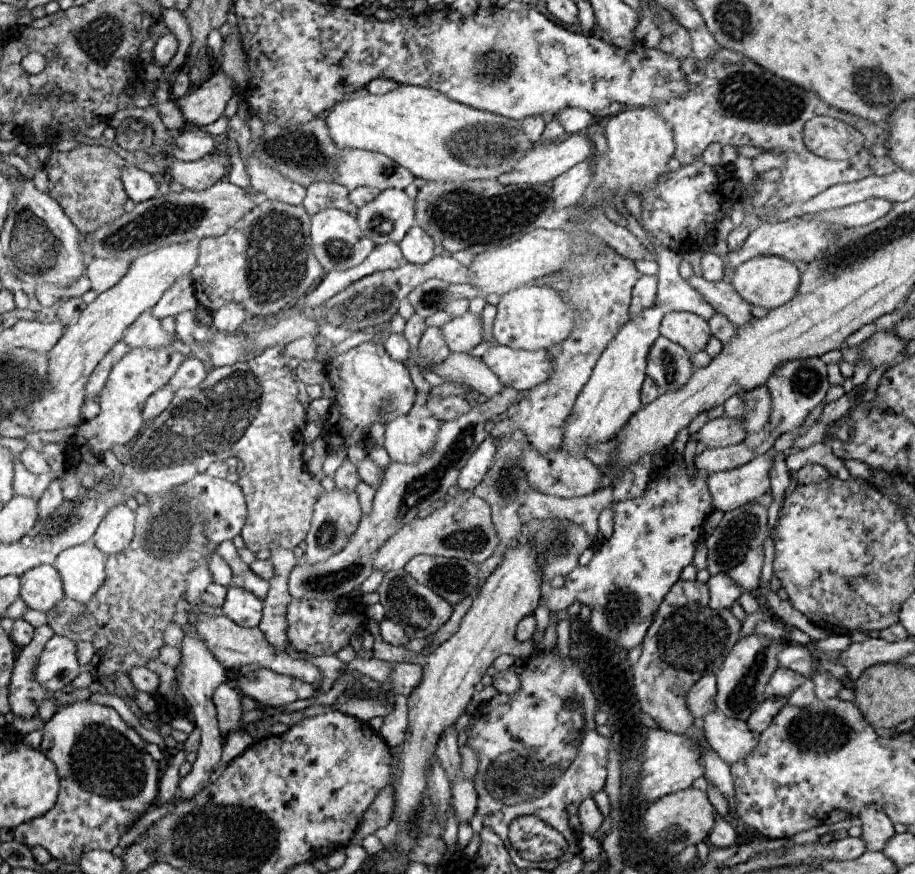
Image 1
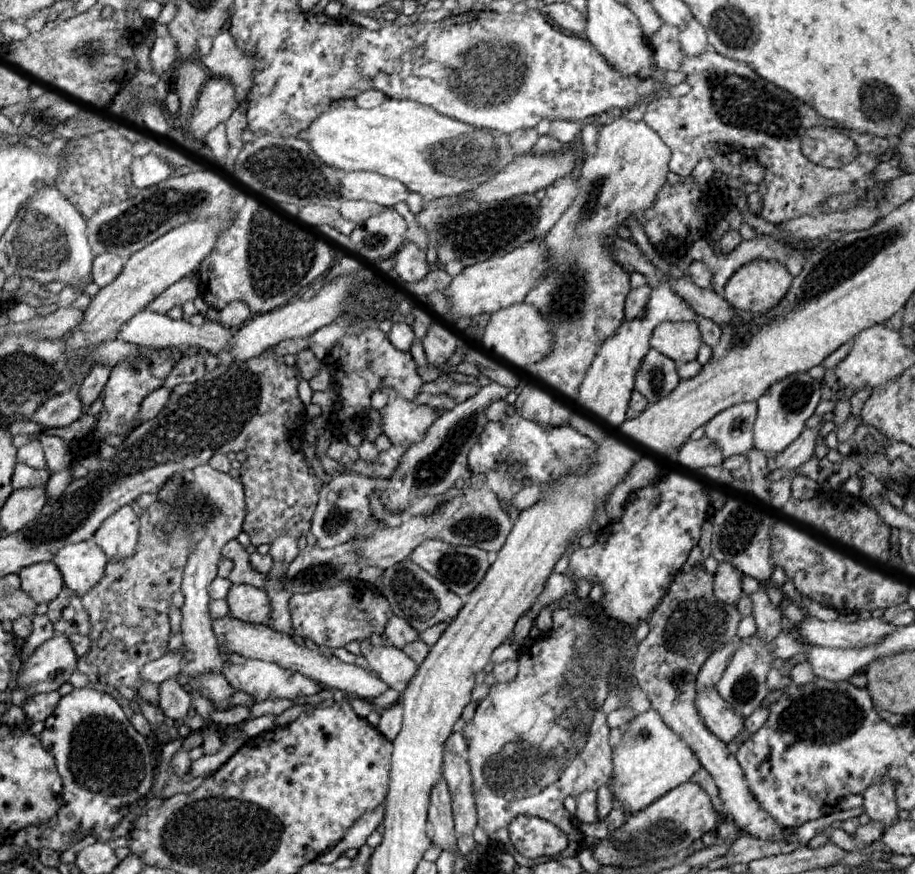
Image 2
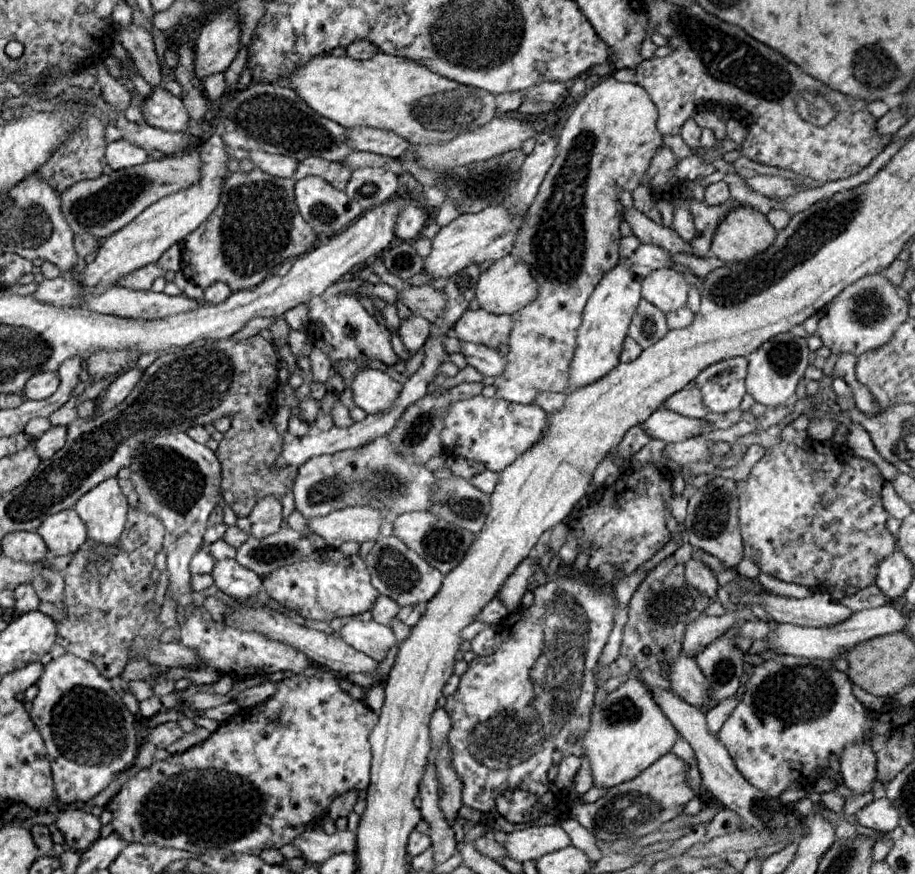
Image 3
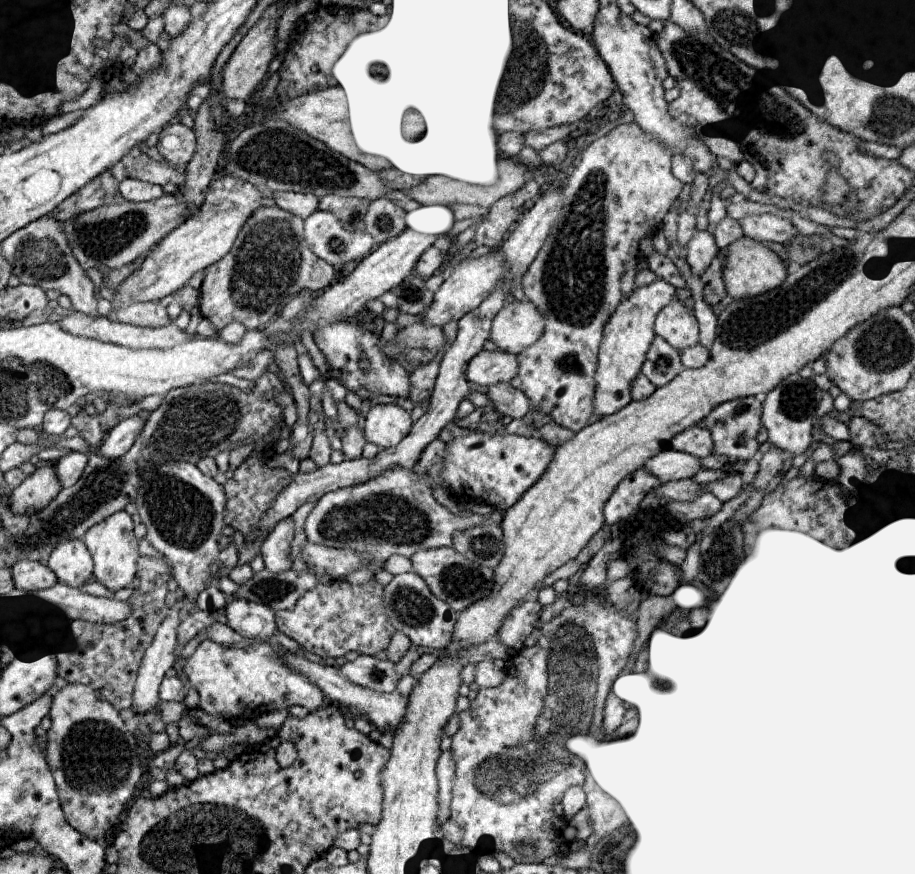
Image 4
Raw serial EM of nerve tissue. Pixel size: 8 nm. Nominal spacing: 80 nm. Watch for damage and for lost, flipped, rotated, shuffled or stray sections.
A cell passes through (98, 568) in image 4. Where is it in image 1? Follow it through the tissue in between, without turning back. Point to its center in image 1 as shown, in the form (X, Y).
(117, 531)

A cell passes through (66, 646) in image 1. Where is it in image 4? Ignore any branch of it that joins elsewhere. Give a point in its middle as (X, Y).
(31, 674)

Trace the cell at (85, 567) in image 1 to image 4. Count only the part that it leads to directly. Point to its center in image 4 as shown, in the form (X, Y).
(72, 560)

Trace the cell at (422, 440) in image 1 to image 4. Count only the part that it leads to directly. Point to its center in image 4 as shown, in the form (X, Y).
(386, 426)

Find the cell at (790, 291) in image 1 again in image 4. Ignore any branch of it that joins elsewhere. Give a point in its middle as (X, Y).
(750, 269)

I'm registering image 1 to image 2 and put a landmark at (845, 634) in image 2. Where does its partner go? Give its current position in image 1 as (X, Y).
(834, 653)

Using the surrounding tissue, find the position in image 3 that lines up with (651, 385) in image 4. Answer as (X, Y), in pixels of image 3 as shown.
(637, 348)

